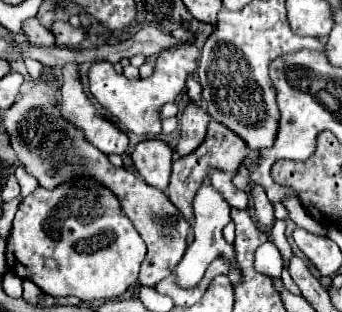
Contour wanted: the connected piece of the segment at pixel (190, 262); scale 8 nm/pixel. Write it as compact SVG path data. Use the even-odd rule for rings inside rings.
M202 186L196 196L194 196L194 222L192 222L192 228L194 228L194 242L188 246L184 258L180 260L180 264L176 266L174 270L174 276L178 280L180 286L184 288L190 288L194 284L198 284L208 268L208 264L220 256L224 256L231 261L231 271L228 277L234 286L241 281L242 275L239 270L234 266L234 247L231 244L226 244L226 240L222 238L222 228L230 222L230 206L226 204L226 200L222 200L222 196L218 196L218 192L214 192L212 186Z

